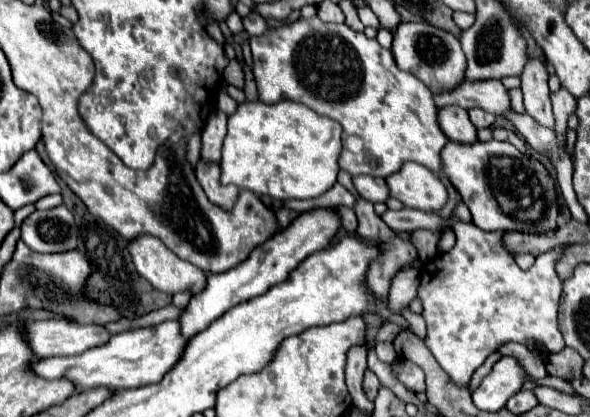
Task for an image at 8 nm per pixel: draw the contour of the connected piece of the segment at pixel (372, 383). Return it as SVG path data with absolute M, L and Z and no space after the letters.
M366 370L364 372L364 384L362 386L364 386L364 392L366 392L368 400L374 400L376 398L376 392L380 388L380 380L378 380L378 376L372 370Z

